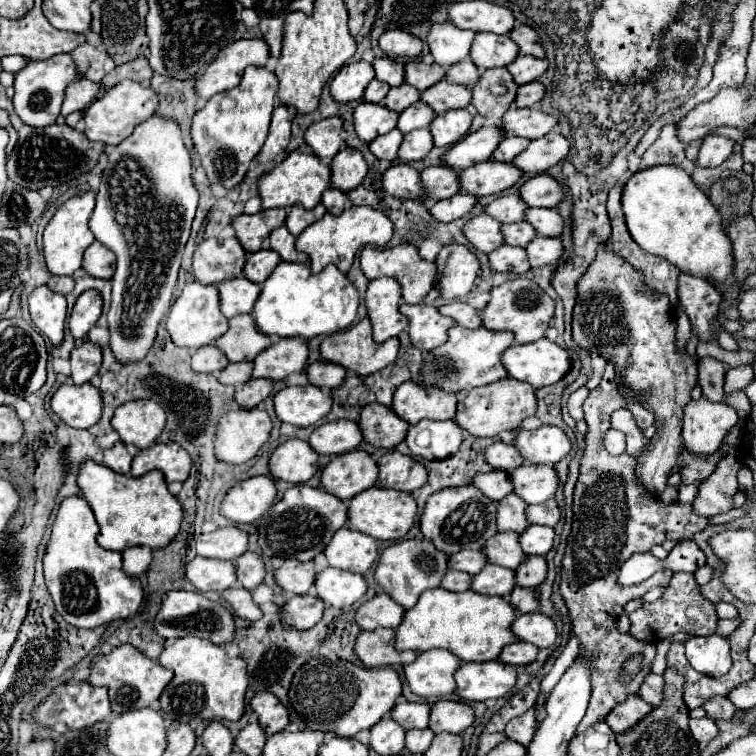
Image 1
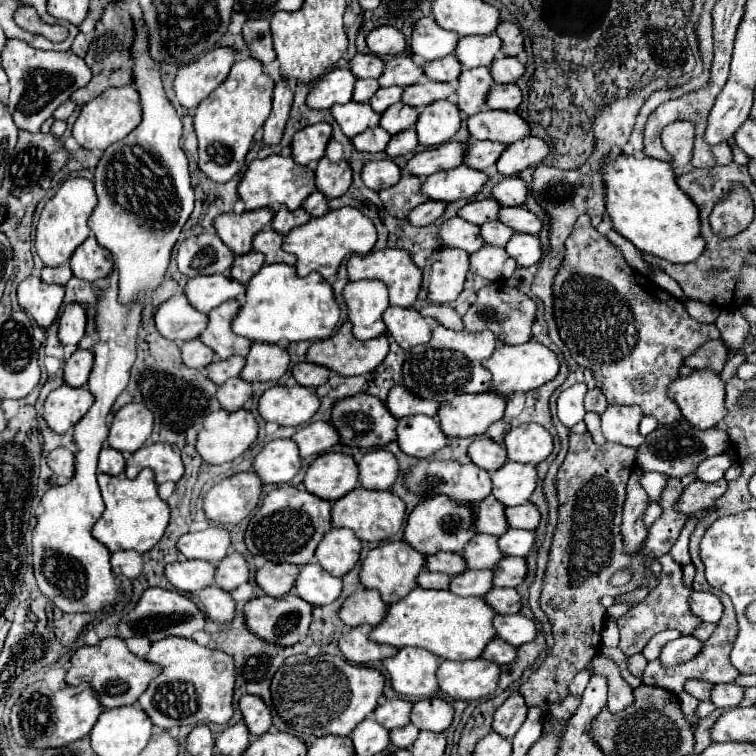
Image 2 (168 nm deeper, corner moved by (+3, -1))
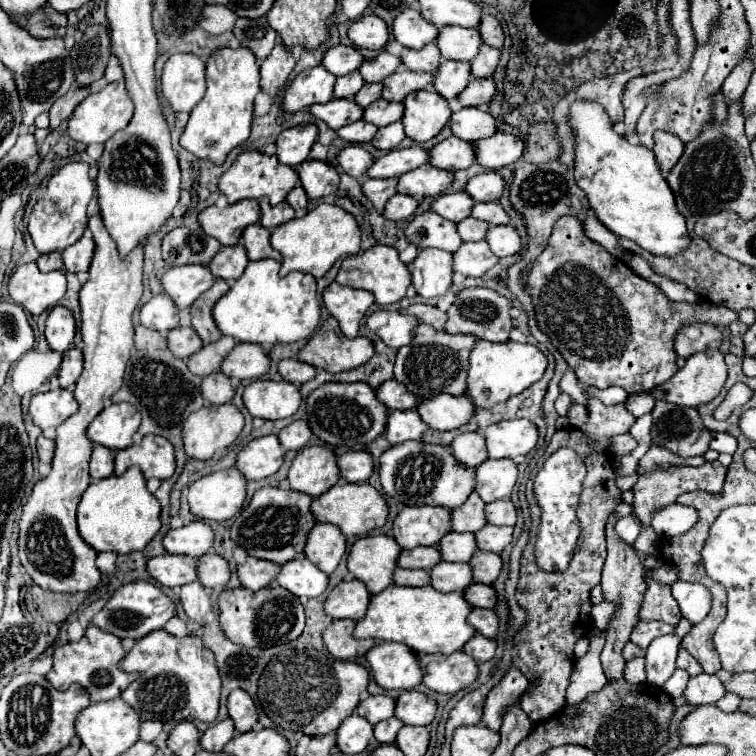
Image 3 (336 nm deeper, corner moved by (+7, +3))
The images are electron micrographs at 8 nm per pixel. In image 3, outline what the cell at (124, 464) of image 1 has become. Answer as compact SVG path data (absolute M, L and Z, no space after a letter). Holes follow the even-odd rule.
M96 444L90 456L90 478L102 480L112 474L114 474L114 454L108 448Z

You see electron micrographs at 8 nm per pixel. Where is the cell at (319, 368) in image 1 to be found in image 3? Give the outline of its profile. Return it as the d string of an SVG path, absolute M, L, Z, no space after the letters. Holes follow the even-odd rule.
M294 358L280 360L278 372L284 380L288 380L290 384L296 384L296 386L300 386L300 384L304 384L316 376L316 368L304 364L300 360L294 360Z

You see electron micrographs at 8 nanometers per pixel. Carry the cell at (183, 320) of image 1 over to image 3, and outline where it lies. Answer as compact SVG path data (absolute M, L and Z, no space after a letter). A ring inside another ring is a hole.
M158 294L140 308L140 322L146 328L168 332L178 326L178 308L166 294Z

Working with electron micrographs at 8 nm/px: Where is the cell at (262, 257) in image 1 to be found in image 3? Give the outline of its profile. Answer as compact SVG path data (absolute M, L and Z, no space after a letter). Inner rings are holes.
M242 244L220 248L216 258L212 258L212 262L208 264L212 274L216 274L216 278L224 278L224 280L240 278L246 266L248 266L248 258L246 258L246 250Z

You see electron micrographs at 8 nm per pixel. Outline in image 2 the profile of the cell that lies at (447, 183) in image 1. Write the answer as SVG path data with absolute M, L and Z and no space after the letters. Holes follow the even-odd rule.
M402 174L396 186L382 190L380 198L388 214L392 214L394 218L406 218L410 210L426 202L424 194L420 194L420 186L422 186L422 178L416 178L414 174Z

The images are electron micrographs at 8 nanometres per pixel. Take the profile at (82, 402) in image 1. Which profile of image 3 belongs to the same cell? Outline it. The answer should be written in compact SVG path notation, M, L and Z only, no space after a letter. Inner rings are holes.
M58 388L58 390L48 390L42 394L36 394L30 400L28 414L38 428L46 430L46 428L60 426L76 410L78 410L78 402L74 400L72 392Z

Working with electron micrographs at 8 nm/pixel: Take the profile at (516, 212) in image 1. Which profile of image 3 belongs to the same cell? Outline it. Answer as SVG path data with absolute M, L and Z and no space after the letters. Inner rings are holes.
M452 192L452 194L438 196L430 204L430 210L450 222L460 222L470 216L472 206L474 206L474 200L466 192Z

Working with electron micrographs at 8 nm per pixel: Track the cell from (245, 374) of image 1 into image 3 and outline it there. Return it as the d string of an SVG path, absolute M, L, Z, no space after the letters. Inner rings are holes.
M222 336L218 342L202 346L196 354L188 358L188 370L192 370L192 374L202 376L202 378L212 372L218 372L222 358L234 348L234 344L236 342L232 338Z

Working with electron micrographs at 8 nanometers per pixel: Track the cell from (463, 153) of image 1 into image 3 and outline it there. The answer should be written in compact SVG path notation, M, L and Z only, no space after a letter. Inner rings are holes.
M396 148L388 154L374 160L370 170L366 172L368 178L398 178L400 174L414 170L428 162L428 150L424 148Z

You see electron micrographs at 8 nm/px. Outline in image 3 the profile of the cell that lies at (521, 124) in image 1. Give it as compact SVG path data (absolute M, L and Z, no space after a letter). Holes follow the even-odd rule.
M462 108L458 112L452 112L448 126L452 134L464 142L488 138L496 132L496 122L488 112L480 108Z

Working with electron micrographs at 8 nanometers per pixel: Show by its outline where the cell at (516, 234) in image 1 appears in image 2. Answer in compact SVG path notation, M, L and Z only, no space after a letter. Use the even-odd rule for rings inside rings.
M500 220L486 222L480 226L480 230L482 230L484 242L492 244L492 246L506 246L508 238L512 238L512 234L514 234L514 230L510 226L504 226Z

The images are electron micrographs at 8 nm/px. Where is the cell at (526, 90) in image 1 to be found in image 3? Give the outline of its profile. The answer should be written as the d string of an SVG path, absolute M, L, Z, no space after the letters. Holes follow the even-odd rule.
M474 78L460 92L456 100L460 106L488 106L488 102L496 96L496 84L492 78Z

